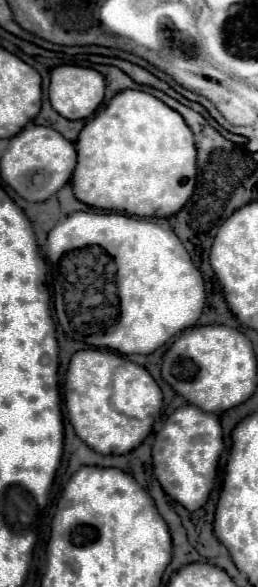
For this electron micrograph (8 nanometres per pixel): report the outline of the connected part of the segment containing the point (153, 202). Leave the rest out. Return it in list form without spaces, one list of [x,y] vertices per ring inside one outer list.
[[[125,89],[117,93],[109,105],[83,127],[75,145],[77,167],[71,183],[75,197],[85,205],[137,217],[169,217],[181,211],[195,189],[197,151],[189,125],[177,111],[145,91]]]

